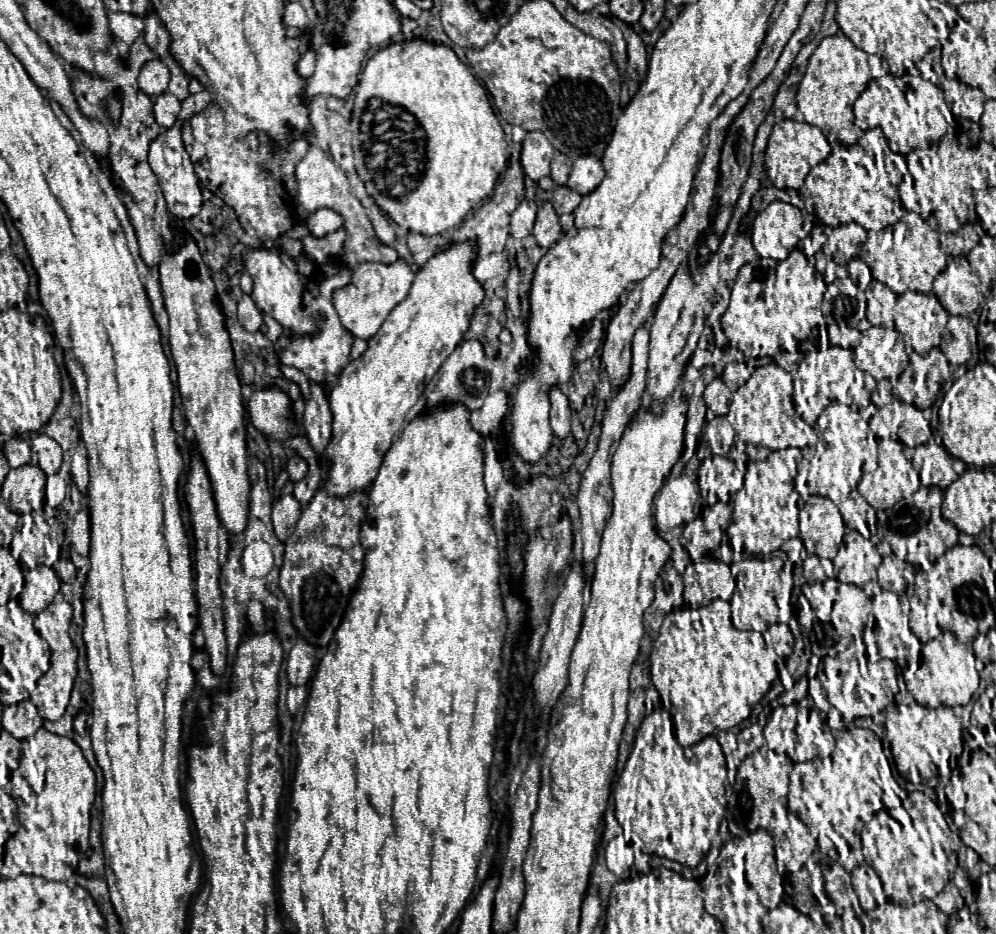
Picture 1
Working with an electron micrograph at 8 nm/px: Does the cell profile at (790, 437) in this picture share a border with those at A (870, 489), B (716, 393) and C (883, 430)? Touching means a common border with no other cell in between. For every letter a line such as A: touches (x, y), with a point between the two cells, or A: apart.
A: apart
B: touches (728, 403)
C: apart

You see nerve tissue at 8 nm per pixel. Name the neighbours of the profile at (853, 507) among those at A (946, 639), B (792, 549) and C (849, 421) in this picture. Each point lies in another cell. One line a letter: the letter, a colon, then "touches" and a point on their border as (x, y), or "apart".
A: apart
B: apart
C: touches (846, 497)

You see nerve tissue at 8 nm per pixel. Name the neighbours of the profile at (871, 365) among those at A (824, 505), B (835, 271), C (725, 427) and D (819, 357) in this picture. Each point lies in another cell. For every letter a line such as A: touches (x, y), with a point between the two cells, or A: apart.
A: apart
B: apart
C: apart
D: touches (861, 369)

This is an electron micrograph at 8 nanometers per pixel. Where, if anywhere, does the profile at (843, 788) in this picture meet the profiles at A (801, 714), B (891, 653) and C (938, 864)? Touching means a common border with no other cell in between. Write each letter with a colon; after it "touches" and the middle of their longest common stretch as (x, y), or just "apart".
A: touches (819, 757)
B: apart
C: touches (861, 838)

